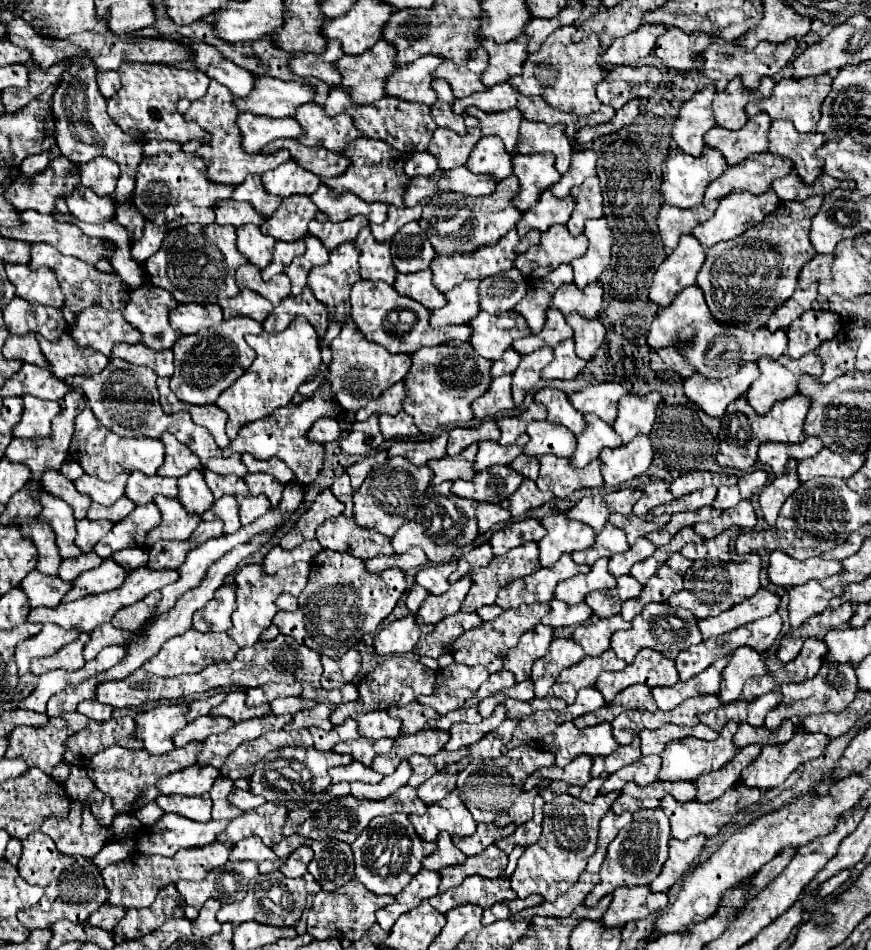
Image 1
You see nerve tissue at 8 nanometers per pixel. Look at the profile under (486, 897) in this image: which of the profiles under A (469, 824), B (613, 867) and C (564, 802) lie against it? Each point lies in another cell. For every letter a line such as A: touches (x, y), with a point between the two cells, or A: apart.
A: apart
B: apart
C: touches (512, 887)

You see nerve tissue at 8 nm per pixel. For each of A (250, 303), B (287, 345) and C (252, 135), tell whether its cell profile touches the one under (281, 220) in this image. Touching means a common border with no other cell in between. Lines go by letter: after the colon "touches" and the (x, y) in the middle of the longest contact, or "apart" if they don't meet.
A: apart
B: apart
C: apart

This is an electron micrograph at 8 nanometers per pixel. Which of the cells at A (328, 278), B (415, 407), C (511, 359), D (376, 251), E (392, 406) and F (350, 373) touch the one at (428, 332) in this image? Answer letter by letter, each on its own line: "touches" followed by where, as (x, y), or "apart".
A: touches (349, 295)
B: touches (440, 343)
C: apart
D: touches (378, 280)
E: apart
F: touches (375, 341)

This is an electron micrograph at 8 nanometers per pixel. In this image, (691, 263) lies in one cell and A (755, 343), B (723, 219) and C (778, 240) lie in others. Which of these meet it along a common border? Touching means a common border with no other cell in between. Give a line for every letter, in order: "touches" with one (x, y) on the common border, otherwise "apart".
A: touches (676, 295)
B: touches (698, 240)
C: touches (701, 265)

